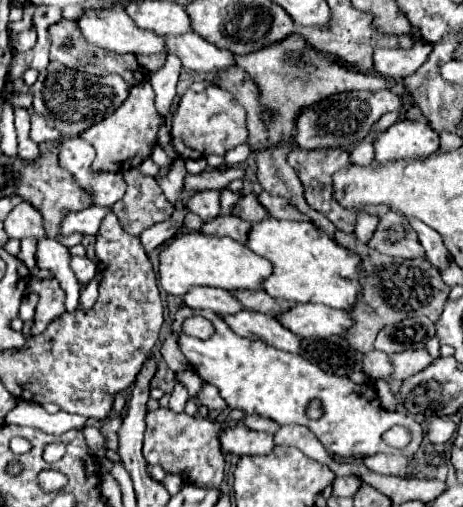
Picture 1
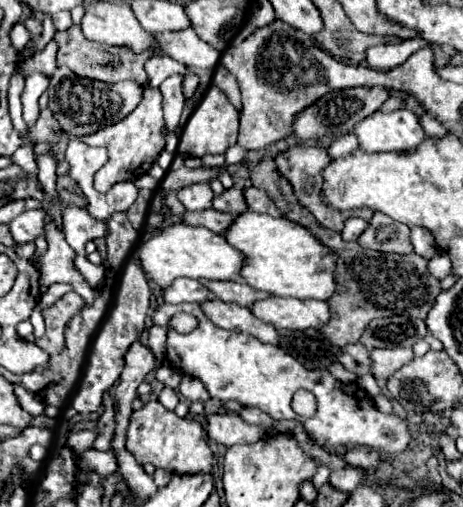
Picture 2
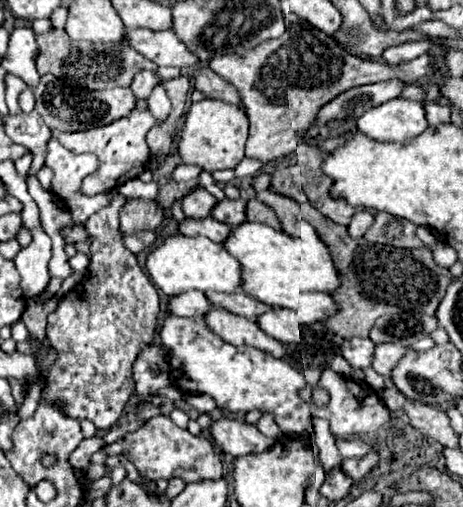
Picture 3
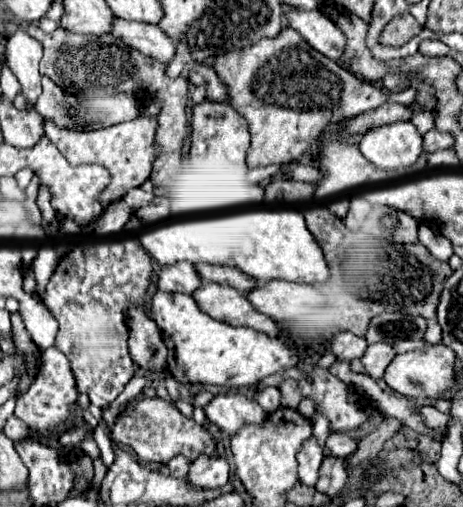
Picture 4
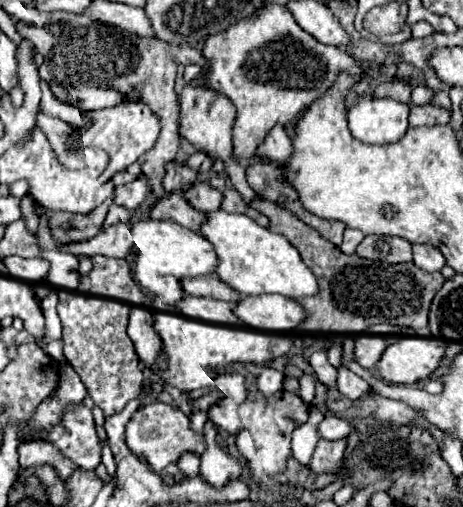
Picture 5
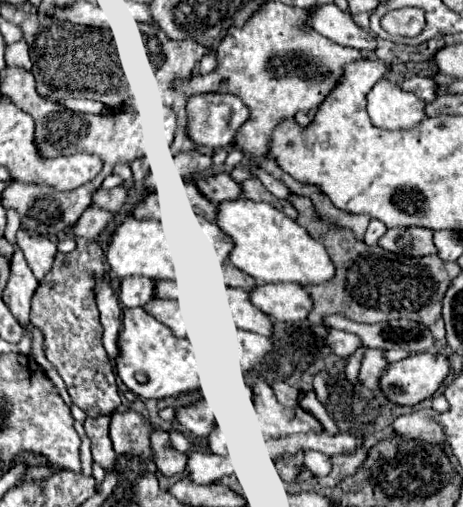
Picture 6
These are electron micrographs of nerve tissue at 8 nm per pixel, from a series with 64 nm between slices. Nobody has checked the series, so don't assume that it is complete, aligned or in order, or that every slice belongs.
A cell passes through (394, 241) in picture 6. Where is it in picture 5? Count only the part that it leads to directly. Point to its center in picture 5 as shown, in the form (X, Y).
(388, 249)

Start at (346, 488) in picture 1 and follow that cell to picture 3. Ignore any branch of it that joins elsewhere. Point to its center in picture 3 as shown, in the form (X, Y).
(356, 468)

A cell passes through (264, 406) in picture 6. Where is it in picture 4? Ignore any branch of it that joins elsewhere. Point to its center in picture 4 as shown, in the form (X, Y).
(265, 455)

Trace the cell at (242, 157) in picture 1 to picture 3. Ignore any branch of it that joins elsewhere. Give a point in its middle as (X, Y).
(249, 168)

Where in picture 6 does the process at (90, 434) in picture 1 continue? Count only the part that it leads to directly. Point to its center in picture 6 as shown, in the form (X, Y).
(130, 432)

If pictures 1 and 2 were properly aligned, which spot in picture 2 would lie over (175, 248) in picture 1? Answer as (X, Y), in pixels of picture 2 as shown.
(163, 243)

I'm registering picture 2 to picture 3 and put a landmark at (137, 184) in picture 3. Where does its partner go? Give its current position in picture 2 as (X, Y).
(148, 179)

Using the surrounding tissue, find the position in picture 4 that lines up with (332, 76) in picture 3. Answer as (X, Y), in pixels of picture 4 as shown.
(334, 101)

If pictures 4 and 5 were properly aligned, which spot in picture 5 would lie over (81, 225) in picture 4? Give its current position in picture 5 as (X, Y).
(80, 225)

